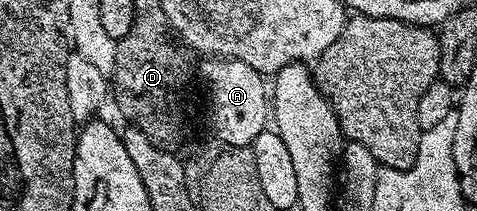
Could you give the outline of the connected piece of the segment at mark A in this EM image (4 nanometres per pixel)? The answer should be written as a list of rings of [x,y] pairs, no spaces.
[[[208,57],[201,62],[197,72],[205,84],[207,120],[215,138],[223,144],[250,147],[269,122],[269,96],[265,94],[263,74],[235,59]]]

